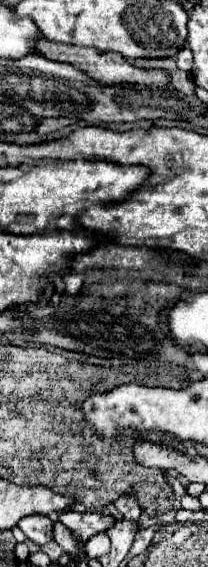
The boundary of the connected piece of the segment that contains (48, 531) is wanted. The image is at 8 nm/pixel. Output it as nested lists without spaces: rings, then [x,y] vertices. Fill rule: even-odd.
[[[32,514],[28,518],[20,518],[18,528],[40,546],[52,540],[52,520],[44,514]]]

